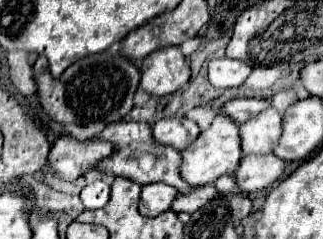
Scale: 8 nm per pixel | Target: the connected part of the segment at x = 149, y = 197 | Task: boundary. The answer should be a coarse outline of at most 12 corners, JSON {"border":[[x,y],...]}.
{"border":[[165,183],[141,187],[139,213],[157,217],[171,209],[177,189]]}

